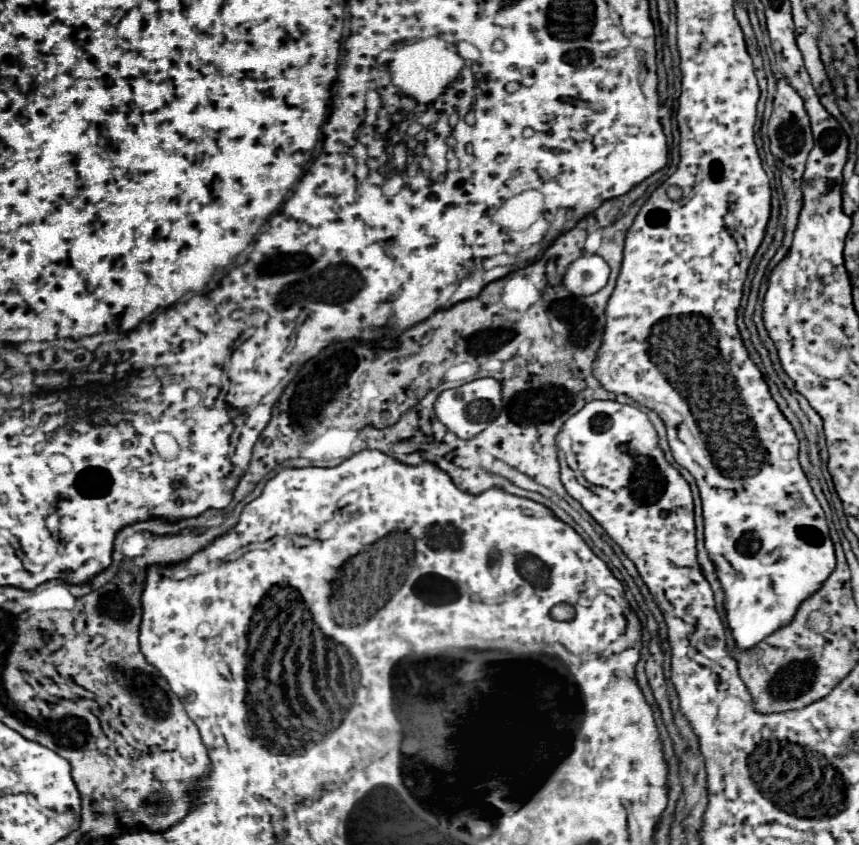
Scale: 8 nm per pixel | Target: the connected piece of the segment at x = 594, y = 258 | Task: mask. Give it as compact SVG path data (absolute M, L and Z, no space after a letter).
M591 254L581 256L569 264L563 276L563 286L573 296L589 296L601 290L607 284L607 278L609 278L607 262L601 256Z

